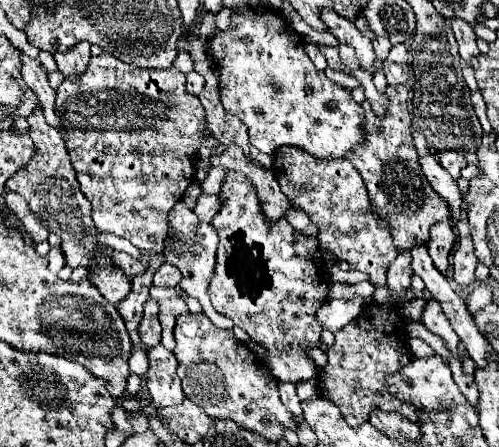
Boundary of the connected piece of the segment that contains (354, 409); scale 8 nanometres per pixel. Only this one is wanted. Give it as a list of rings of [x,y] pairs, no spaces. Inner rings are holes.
[[[370,305],[370,323],[364,317],[348,323],[340,331],[336,331],[336,343],[326,351],[328,365],[318,373],[320,395],[338,405],[342,417],[350,427],[368,421],[368,415],[374,409],[398,411],[414,423],[418,419],[418,409],[394,399],[386,387],[386,375],[402,369],[412,359],[406,347],[406,323],[402,321],[398,309],[400,305]]]

